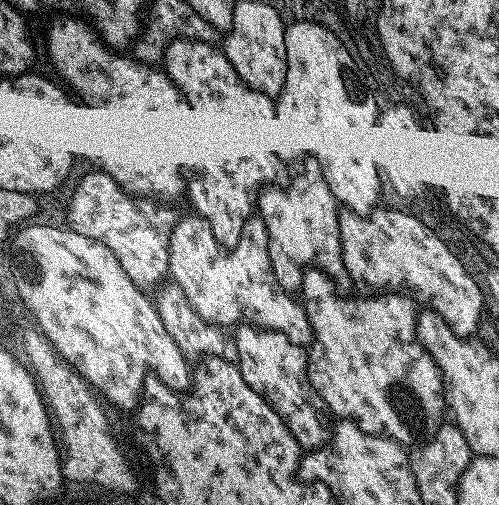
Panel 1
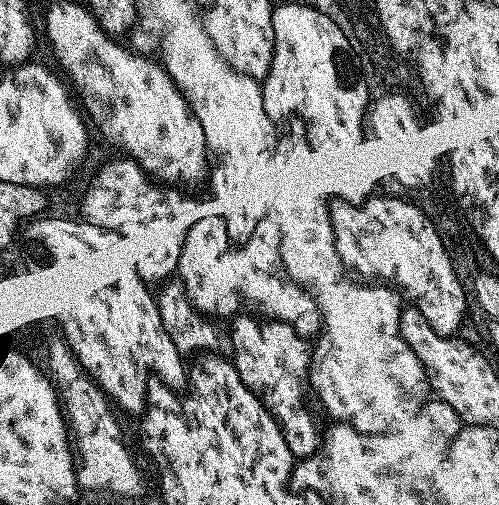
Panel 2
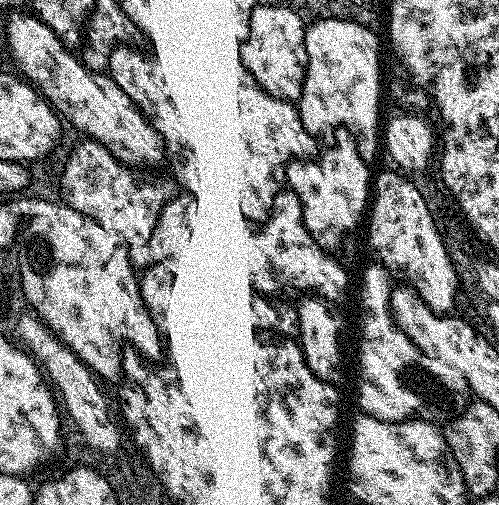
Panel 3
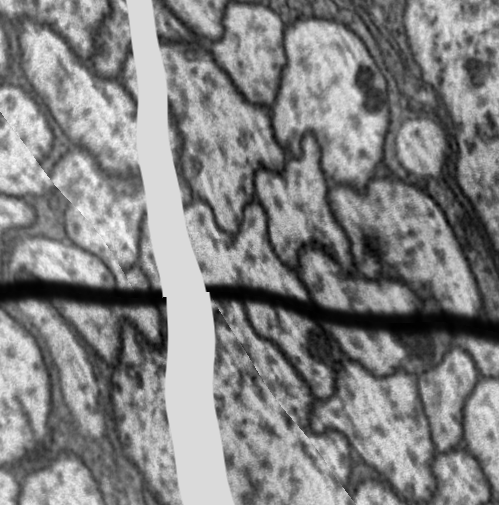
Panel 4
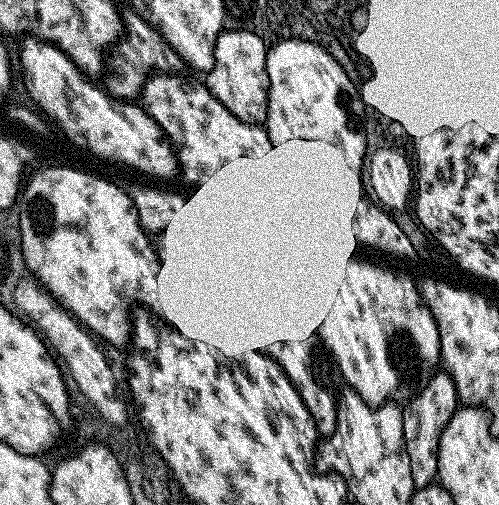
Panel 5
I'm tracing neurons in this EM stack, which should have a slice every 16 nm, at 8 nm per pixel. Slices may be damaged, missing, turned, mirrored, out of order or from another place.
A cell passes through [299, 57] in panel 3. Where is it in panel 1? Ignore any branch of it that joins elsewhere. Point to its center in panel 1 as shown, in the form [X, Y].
[258, 51]

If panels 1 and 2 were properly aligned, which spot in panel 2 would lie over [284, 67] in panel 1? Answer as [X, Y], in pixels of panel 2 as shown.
[273, 50]

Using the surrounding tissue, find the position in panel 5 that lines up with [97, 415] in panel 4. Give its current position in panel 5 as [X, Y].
[118, 403]

